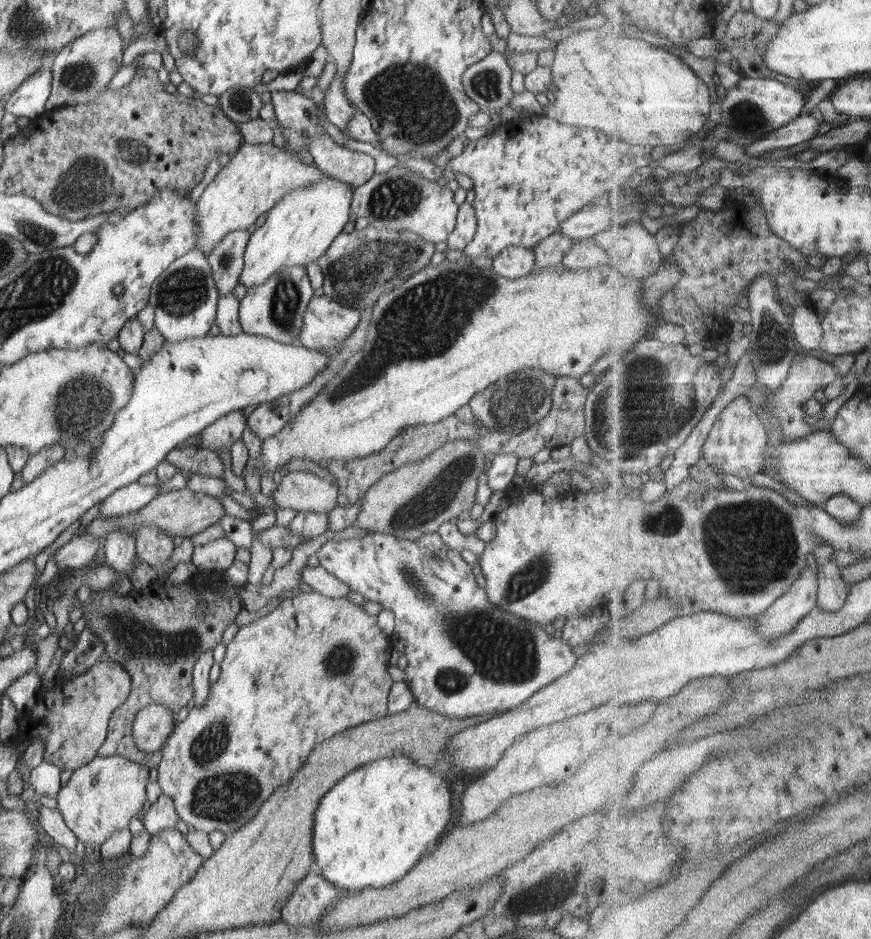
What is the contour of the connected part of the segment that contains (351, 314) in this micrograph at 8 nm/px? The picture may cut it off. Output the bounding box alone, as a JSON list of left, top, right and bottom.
[299,295,361,351]

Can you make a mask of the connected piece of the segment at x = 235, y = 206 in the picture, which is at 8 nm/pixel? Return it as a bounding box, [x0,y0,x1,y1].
[195,142,323,257]

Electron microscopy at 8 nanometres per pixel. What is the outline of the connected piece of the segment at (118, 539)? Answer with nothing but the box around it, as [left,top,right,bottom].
[102,530,136,578]

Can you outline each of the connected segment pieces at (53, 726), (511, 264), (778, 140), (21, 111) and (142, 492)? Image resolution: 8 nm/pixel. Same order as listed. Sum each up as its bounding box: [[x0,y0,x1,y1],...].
[[10,657,131,771],[492,247,534,280],[746,114,822,157],[6,65,52,120],[96,481,164,518]]

